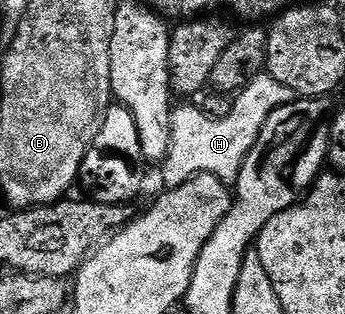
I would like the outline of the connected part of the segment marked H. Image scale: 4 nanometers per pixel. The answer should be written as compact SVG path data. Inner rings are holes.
M263 72L238 92L227 118L212 119L196 104L177 105L173 109L169 156L162 163L165 185L171 189L180 187L197 174L210 174L227 184L235 183L243 160L262 135L268 116L277 107L293 101L295 96L291 89L284 88L274 77Z

